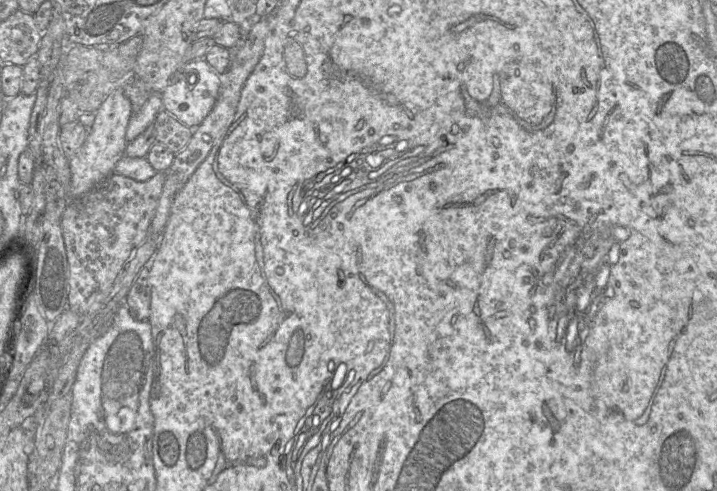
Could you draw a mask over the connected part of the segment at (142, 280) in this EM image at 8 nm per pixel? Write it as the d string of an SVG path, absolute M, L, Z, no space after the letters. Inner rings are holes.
M144 266L134 280L124 302L133 318L138 321L148 321L150 316L151 287L149 276L150 268Z

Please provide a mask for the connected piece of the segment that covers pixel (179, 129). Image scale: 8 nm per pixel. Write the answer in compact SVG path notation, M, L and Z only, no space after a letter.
M163 108L154 121L154 127L156 130L156 141L163 143L175 155L186 147L194 130Z

